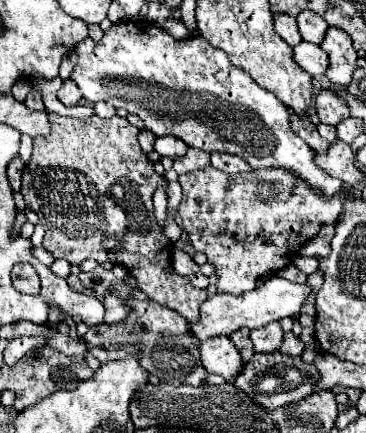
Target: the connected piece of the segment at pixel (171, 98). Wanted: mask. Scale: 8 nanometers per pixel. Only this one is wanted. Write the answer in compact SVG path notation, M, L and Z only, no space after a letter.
M143 20L143 22L119 22L119 24L113 24L113 26L103 34L103 38L95 44L95 48L93 48L91 54L79 56L79 60L77 60L77 64L75 64L73 72L71 72L71 80L75 80L75 84L81 88L85 100L89 100L89 102L103 100L103 102L107 102L107 104L111 104L111 106L115 106L115 108L125 108L127 112L137 114L137 116L145 122L145 128L151 130L155 136L169 136L169 134L171 134L171 136L181 138L181 140L183 140L187 146L191 146L191 148L199 148L199 150L205 150L205 152L219 150L219 152L237 154L237 156L241 156L251 168L267 168L267 166L273 166L273 168L289 168L289 170L293 170L301 180L305 180L309 186L323 190L325 196L333 196L337 190L345 190L345 192L347 192L347 184L343 184L341 180L331 178L329 174L325 174L325 172L321 172L321 170L317 168L317 164L313 162L313 150L291 130L289 112L287 112L285 104L281 104L281 100L277 100L271 92L263 90L247 72L235 68L235 66L227 60L225 52L221 52L219 48L213 48L203 36L189 36L189 38L185 38L185 40L175 40L169 32L165 32L165 30L159 28L159 26L149 24L149 22L145 22L145 20Z

